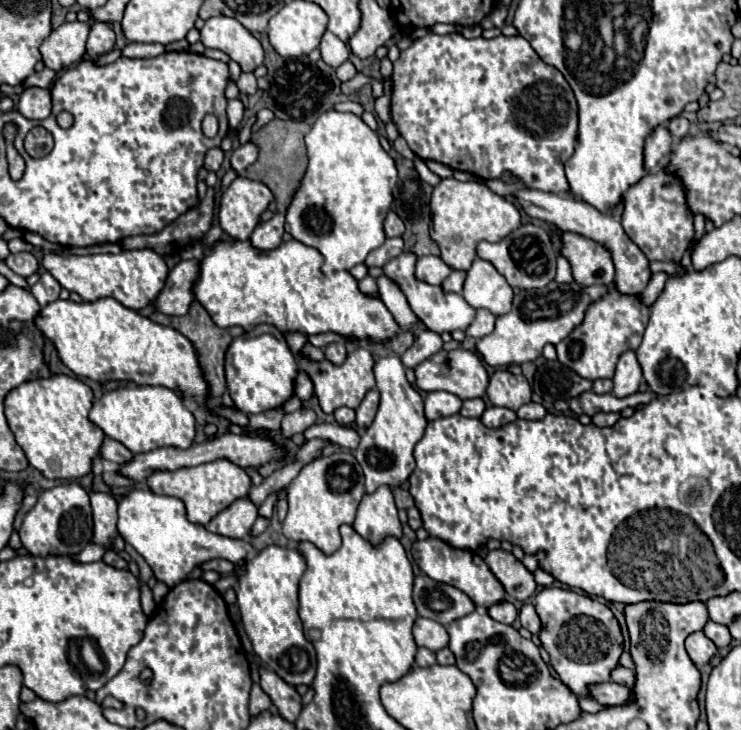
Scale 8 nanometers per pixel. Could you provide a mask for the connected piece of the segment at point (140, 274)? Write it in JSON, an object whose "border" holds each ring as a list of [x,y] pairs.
{"border":[[[122,250],[118,254],[90,254],[90,256],[48,252],[42,258],[42,266],[60,282],[62,288],[80,294],[84,302],[114,298],[132,310],[142,310],[150,306],[160,296],[168,278],[166,262],[152,250]]]}

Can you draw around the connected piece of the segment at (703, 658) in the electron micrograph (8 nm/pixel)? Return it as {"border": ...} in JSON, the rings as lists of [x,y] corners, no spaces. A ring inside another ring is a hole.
{"border":[[[694,632],[686,640],[686,652],[688,652],[690,660],[700,668],[712,660],[712,656],[716,654],[716,646],[702,632]]]}

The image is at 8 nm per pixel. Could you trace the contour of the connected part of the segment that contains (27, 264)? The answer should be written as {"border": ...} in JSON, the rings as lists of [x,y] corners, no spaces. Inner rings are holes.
{"border":[[[20,252],[20,254],[10,254],[6,258],[6,264],[10,270],[14,270],[16,274],[28,278],[30,274],[34,274],[38,270],[38,260],[34,258],[34,254],[30,252]]]}

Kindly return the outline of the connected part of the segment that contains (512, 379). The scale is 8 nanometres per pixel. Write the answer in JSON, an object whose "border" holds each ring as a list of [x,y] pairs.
{"border":[[[496,370],[490,378],[488,398],[494,406],[504,406],[516,412],[520,406],[530,402],[532,390],[522,374],[514,376],[506,370]]]}

